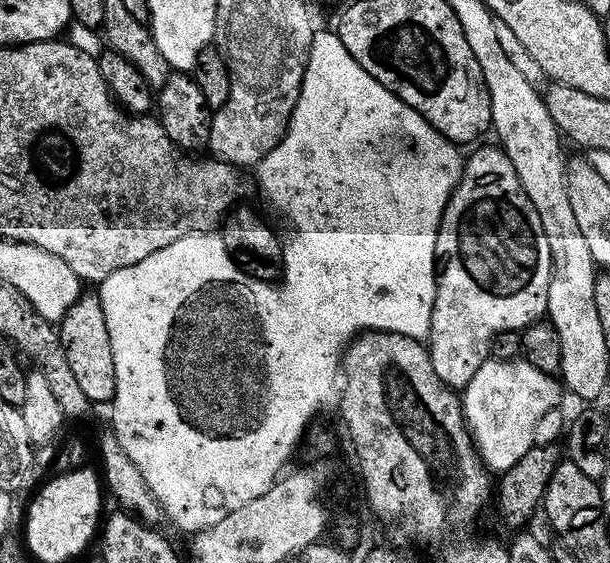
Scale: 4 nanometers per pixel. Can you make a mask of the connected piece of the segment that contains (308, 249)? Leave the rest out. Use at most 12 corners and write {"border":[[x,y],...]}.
{"border":[[314,31],[213,230],[100,281],[111,431],[196,534],[358,334],[428,337],[458,145]]}

